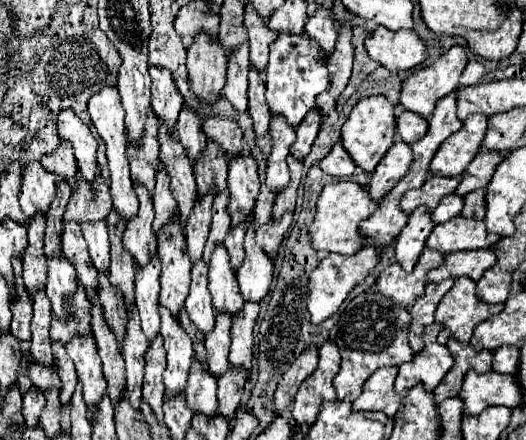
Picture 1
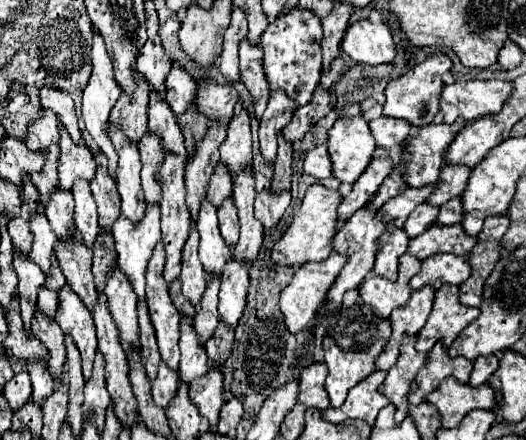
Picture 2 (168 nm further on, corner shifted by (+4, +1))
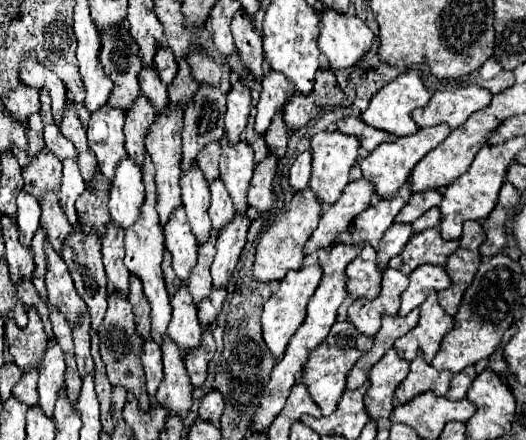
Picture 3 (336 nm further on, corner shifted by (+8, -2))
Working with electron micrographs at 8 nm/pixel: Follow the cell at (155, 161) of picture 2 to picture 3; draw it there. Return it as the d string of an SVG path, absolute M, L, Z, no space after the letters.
M138 97L134 105L130 105L130 111L126 113L126 123L124 123L124 137L126 137L126 153L142 165L144 161L144 139L146 139L146 129L152 125L156 119L156 109L146 101L146 97Z

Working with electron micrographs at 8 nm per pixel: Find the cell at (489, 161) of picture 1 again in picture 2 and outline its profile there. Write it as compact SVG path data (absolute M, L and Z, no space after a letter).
M452 164L442 166L440 182L436 184L436 190L432 192L428 202L434 206L442 206L444 202L460 196L462 190L466 190L466 182L470 180L470 174L472 174L472 168L468 166L452 166Z

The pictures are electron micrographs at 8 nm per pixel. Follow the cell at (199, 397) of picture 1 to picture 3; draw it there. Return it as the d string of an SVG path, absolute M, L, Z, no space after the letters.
M182 281L178 293L172 297L172 319L168 325L170 337L176 341L176 345L184 351L190 351L198 347L202 327L198 321L198 309L194 305L194 299L190 297L188 285Z

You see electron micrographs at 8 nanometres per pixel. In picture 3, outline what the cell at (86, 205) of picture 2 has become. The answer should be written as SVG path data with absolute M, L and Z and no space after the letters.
M66 159L66 161L62 161L62 165L64 165L64 169L62 169L62 185L60 185L60 205L62 205L68 221L72 225L76 225L78 213L76 213L74 203L86 189L86 183L84 183L78 163L74 159Z

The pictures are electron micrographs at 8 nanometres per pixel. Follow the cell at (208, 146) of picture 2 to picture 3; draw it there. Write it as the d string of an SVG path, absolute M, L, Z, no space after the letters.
M200 85L198 93L194 93L192 103L186 105L184 111L184 129L182 129L182 167L188 169L196 155L210 143L224 135L224 117L226 113L226 95L214 85Z

